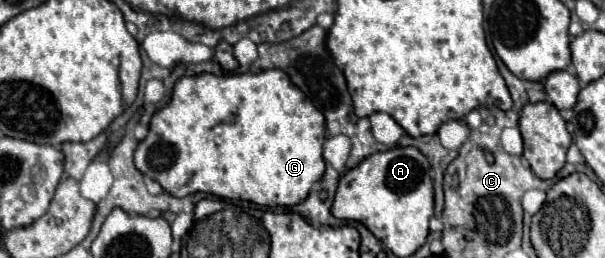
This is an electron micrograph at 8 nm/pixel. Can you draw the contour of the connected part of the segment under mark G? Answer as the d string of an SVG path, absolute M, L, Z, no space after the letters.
M266 69L260 73L230 73L222 77L200 73L176 81L170 101L152 115L150 131L134 153L134 165L142 175L158 181L162 189L174 197L202 191L222 199L252 201L264 207L290 207L302 203L310 187L322 179L322 143L324 115L292 85L284 71Z

